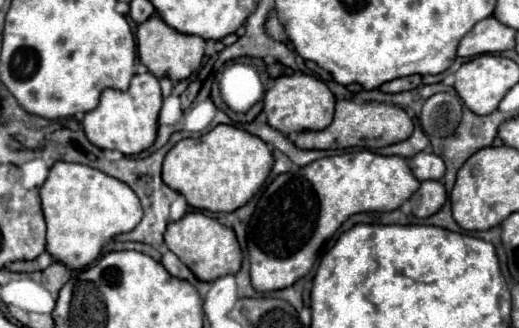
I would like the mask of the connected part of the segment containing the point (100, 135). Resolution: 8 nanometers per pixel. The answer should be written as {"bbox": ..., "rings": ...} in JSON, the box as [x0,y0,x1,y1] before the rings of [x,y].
{"bbox":[82,72,162,156],"rings":[[[150,72],[136,74],[126,92],[112,90],[112,88],[102,90],[98,106],[84,114],[82,120],[84,134],[94,146],[102,150],[120,150],[126,156],[140,154],[142,150],[154,144],[156,122],[158,122],[156,108],[160,112],[160,106],[162,106],[162,94],[160,94],[158,78],[152,76]]]}

